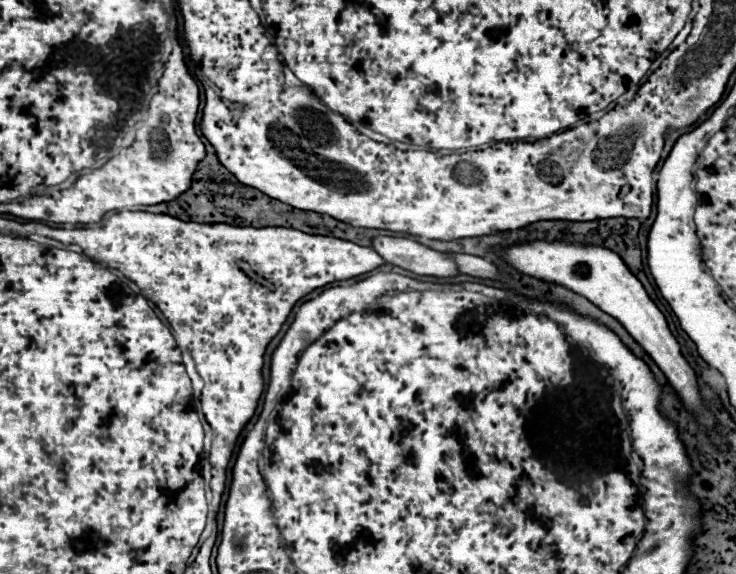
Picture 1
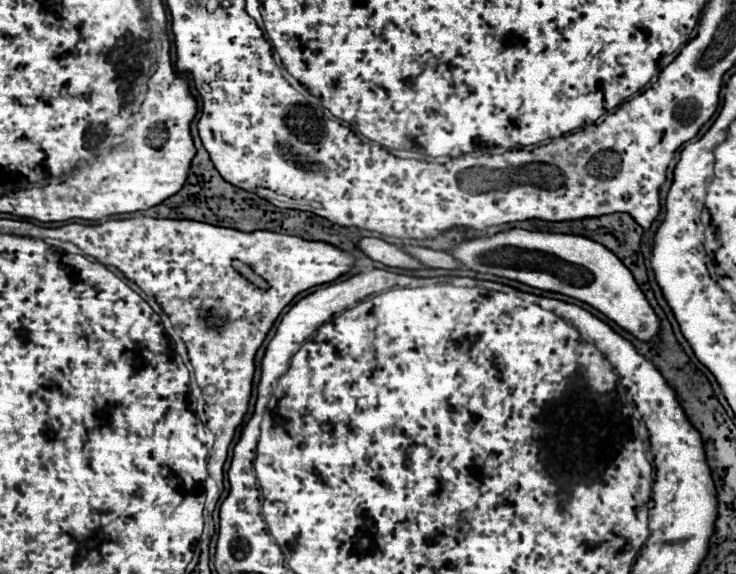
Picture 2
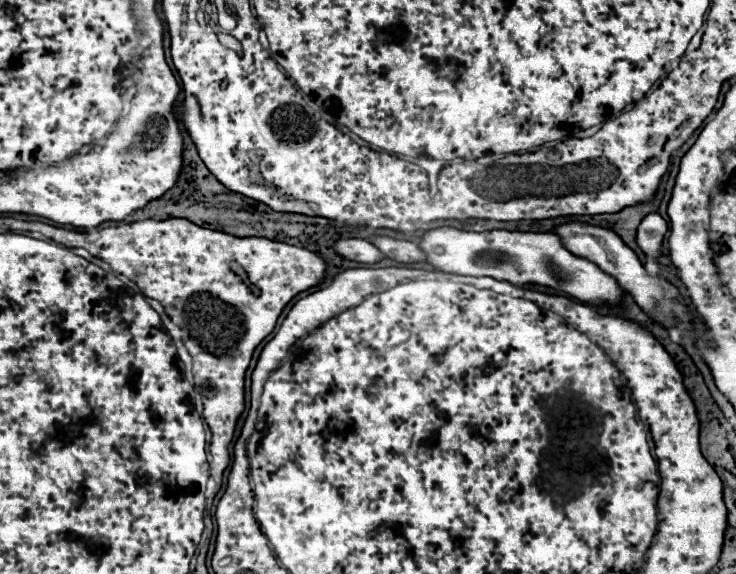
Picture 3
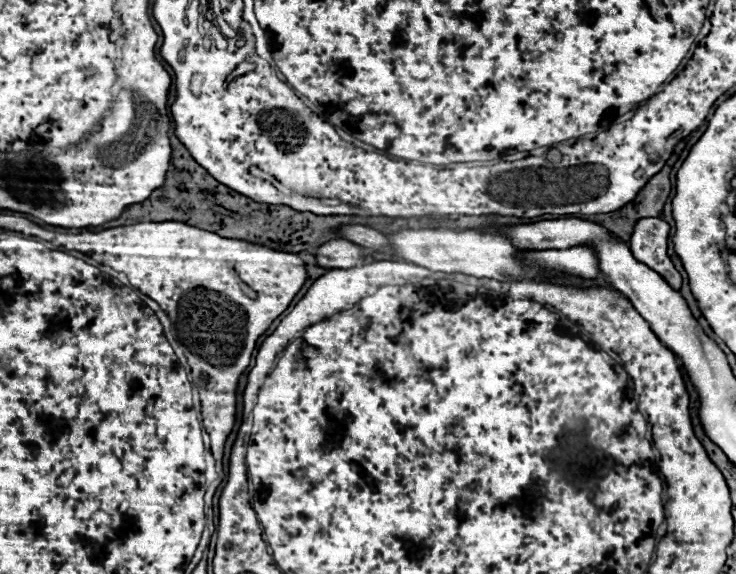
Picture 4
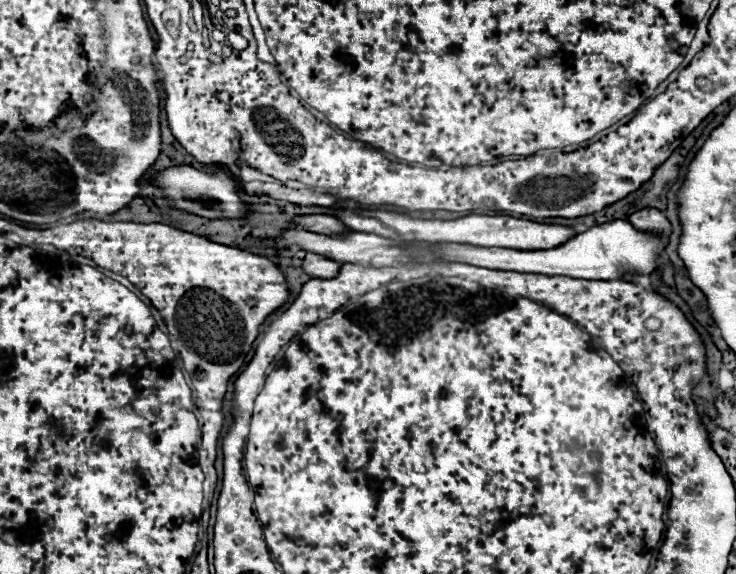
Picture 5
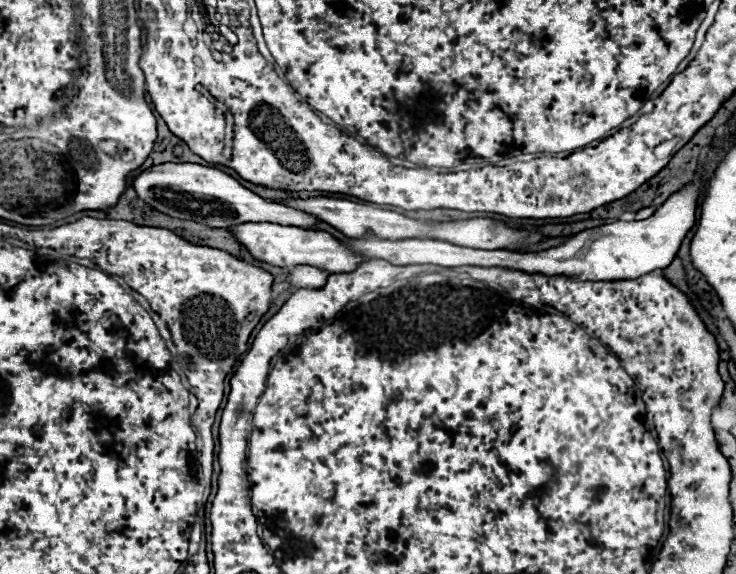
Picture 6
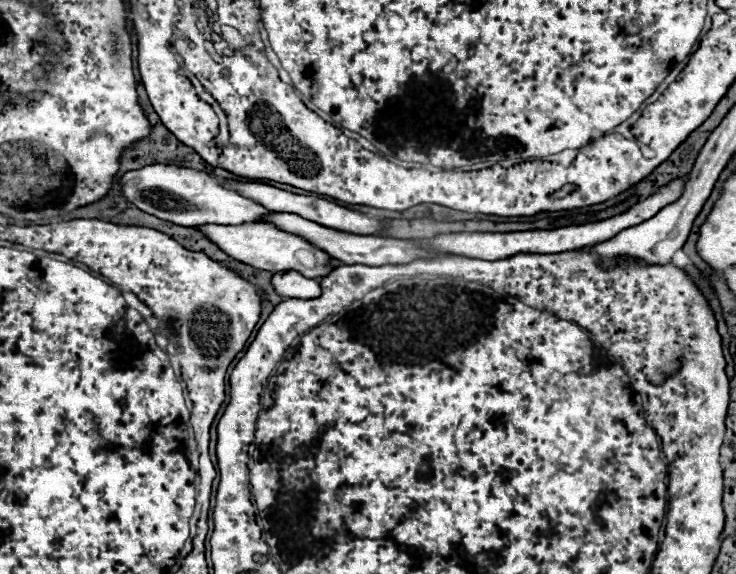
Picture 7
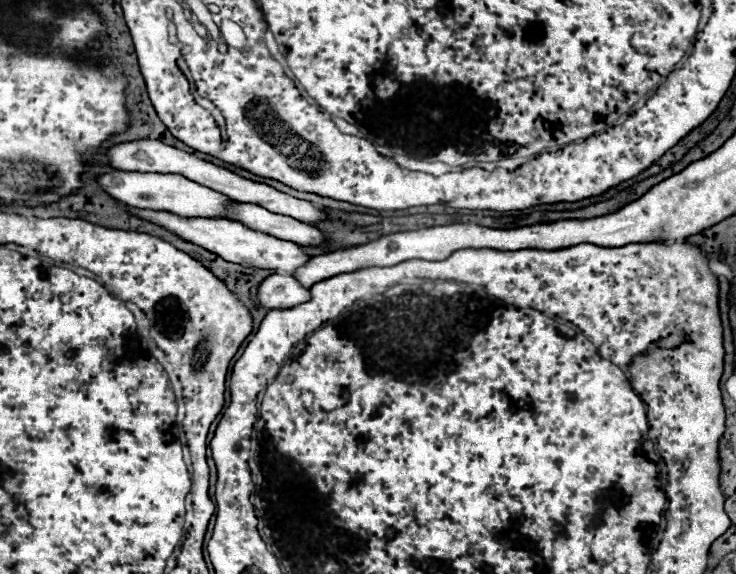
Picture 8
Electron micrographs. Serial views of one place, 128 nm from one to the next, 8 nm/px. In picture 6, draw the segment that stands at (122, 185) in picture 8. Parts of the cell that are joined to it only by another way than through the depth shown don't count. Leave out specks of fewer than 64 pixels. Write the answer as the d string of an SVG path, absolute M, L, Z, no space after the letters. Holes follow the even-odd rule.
M166 162L166 164L152 166L144 170L140 176L136 176L134 188L138 192L138 198L154 206L156 210L174 218L200 222L212 228L230 228L252 220L256 222L272 220L272 224L296 224L298 228L316 228L316 230L320 224L320 220L308 212L300 212L284 204L266 202L252 190L244 188L236 178L232 178L230 174L218 168L208 168L200 164L190 164L190 162L184 162L184 164Z

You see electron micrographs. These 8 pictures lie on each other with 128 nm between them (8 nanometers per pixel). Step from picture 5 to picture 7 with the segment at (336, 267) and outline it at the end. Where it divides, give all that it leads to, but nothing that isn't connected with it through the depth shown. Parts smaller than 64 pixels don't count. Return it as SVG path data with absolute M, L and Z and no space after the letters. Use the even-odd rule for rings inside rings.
M278 272L272 278L276 292L284 298L316 298L320 296L320 282L300 276L300 272Z

